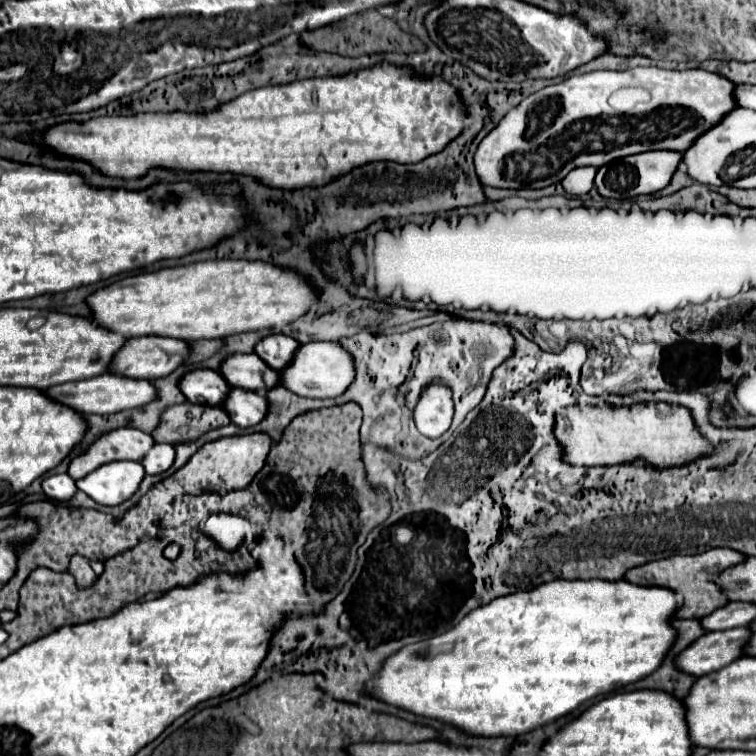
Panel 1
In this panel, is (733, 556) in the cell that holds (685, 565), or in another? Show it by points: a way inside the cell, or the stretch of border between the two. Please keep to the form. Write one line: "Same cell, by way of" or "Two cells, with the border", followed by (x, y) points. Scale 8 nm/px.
Same cell, by way of (713, 554), (725, 552)

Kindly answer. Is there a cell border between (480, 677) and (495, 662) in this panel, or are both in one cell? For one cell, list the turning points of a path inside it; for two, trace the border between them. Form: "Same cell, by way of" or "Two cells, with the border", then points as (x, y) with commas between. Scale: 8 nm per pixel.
Same cell, by way of (488, 671)

